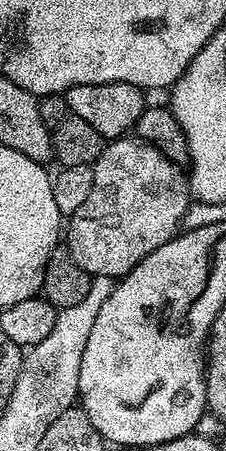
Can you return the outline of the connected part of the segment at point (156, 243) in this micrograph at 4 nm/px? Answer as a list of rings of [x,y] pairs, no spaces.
[[[125,135],[107,142],[91,170],[90,195],[86,195],[86,203],[82,203],[82,207],[71,213],[66,221],[66,247],[82,271],[92,277],[119,279],[125,277],[138,263],[142,263],[150,251],[158,251],[162,243],[181,232],[190,204],[188,179],[181,166],[175,165],[165,153],[158,151],[158,147],[135,135]]]

